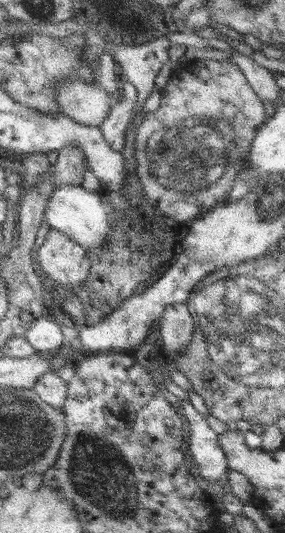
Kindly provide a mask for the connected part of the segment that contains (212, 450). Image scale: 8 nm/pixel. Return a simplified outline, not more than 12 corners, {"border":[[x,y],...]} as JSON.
{"border":[[180,398],[191,452],[205,483],[231,470],[220,434],[192,401]]}

